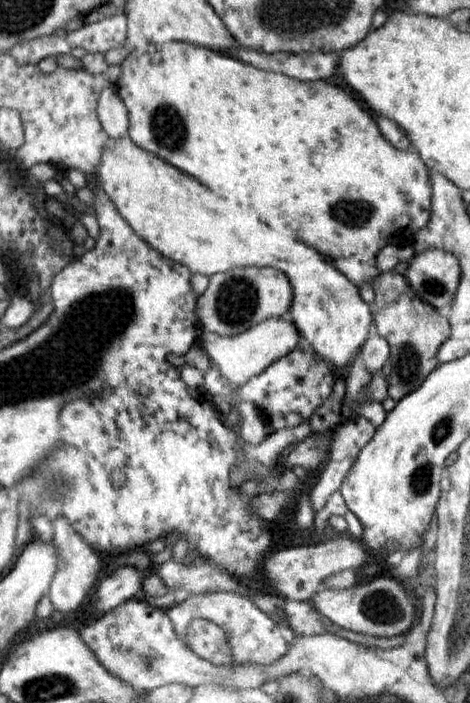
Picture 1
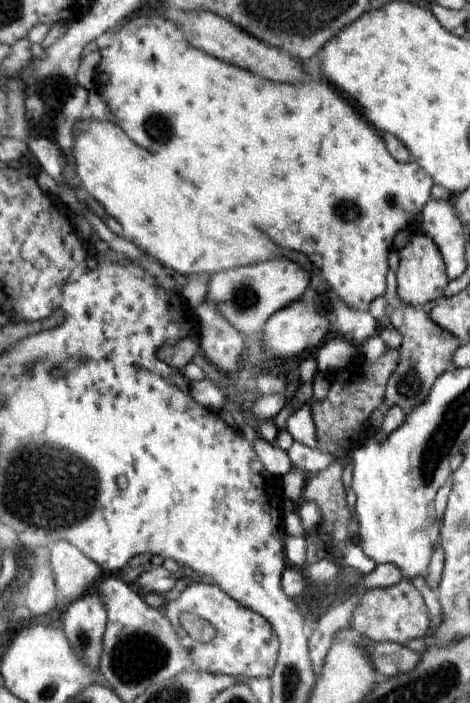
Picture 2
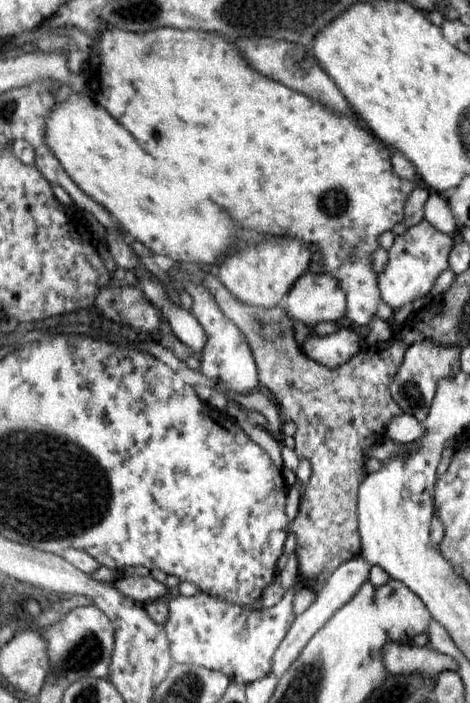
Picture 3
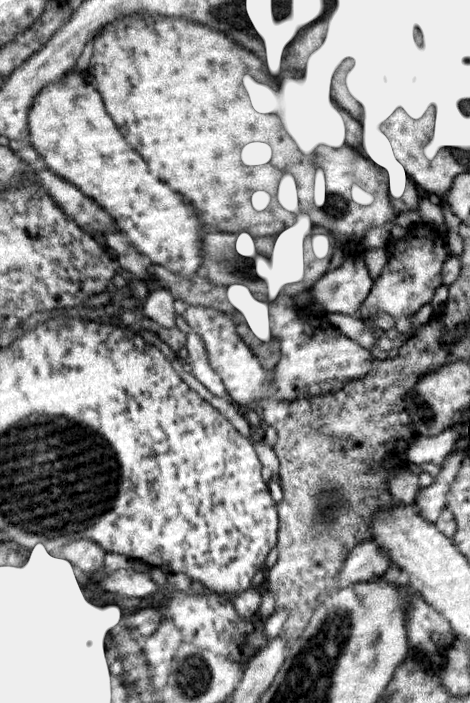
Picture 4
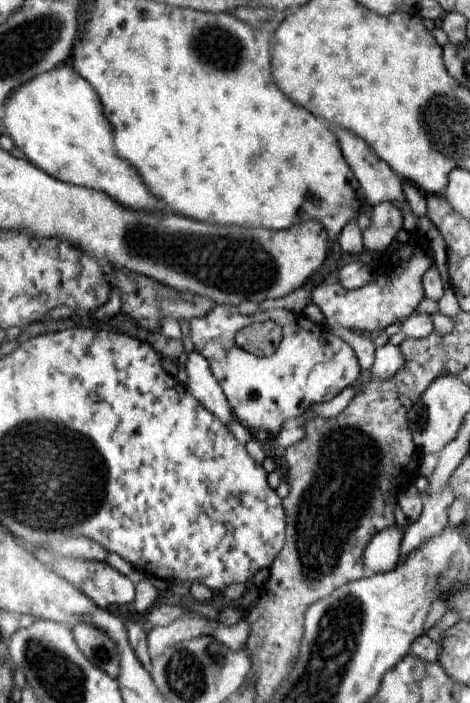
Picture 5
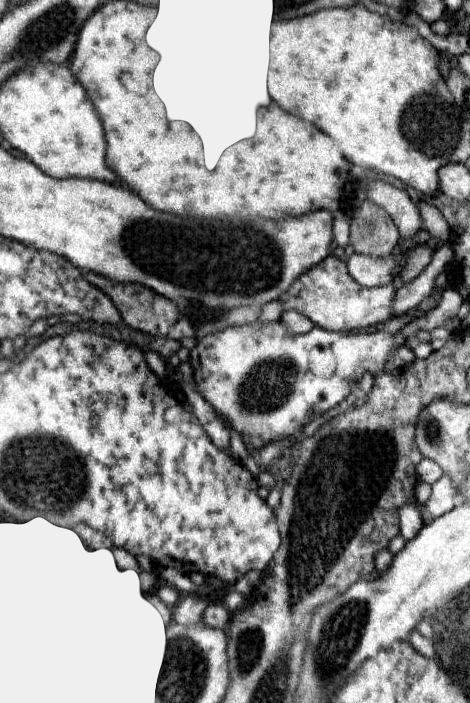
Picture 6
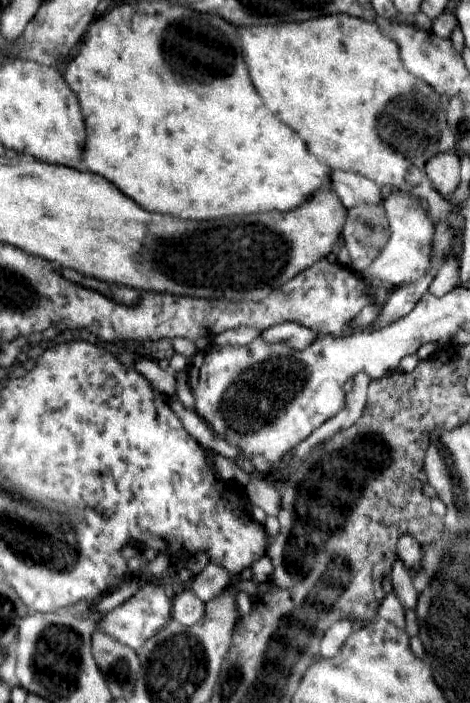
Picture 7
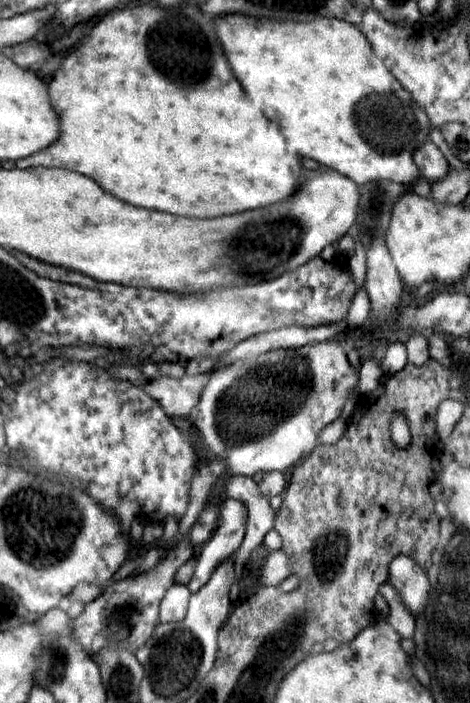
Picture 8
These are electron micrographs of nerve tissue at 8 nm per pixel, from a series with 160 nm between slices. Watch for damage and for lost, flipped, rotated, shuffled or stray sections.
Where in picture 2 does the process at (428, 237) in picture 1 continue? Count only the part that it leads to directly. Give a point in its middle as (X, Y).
(441, 221)

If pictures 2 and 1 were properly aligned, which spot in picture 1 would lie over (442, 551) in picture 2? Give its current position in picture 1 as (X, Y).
(441, 552)

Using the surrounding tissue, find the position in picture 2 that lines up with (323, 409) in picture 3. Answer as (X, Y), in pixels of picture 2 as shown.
(320, 412)

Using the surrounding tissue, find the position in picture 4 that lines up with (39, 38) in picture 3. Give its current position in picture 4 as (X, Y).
(43, 40)

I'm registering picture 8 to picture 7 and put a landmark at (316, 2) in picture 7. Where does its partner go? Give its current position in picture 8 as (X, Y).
(314, 3)

